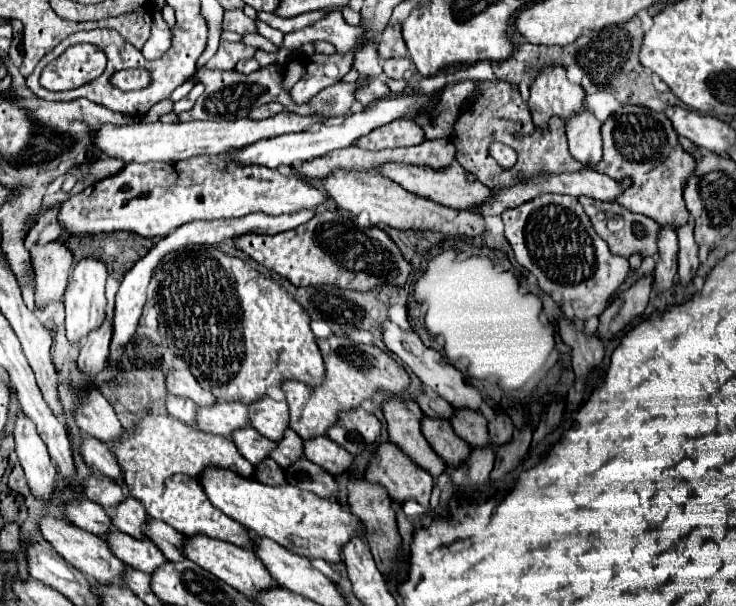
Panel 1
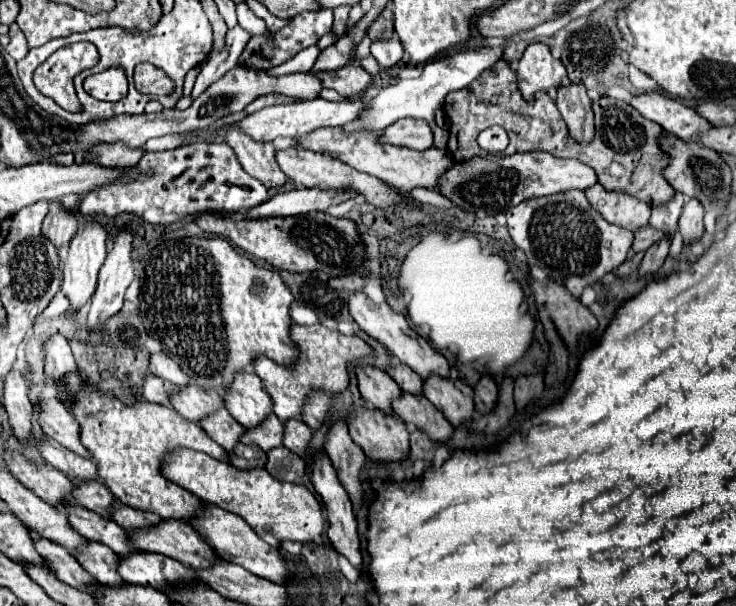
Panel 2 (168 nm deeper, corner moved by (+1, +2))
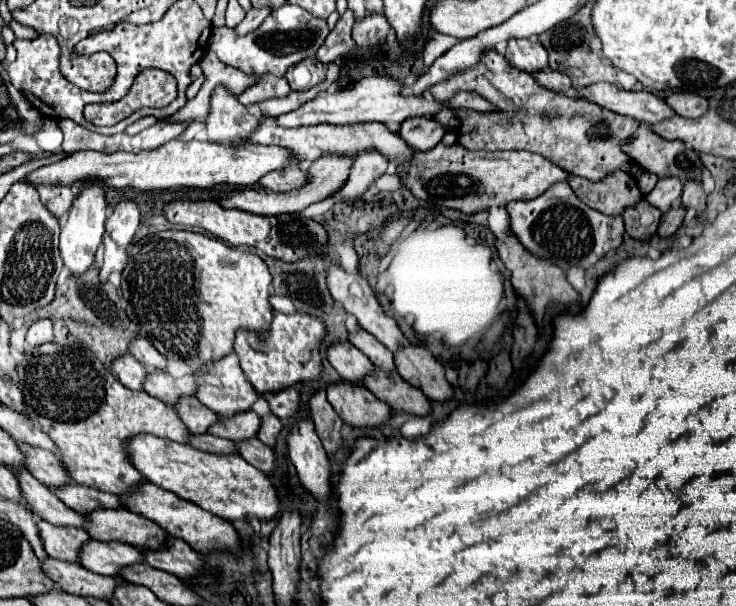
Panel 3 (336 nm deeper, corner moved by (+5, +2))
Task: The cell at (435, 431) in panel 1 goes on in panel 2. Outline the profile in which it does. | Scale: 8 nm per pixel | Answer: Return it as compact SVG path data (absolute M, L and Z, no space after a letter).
M403 392L391 404L391 408L403 422L427 432L431 440L445 442L453 434L453 426L449 424L449 420L445 420L445 416L425 396Z

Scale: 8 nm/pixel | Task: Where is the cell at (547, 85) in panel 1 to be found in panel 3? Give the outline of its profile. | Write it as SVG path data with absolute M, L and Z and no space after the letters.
M509 40L505 58L511 66L529 74L549 70L547 50L541 46L539 40Z

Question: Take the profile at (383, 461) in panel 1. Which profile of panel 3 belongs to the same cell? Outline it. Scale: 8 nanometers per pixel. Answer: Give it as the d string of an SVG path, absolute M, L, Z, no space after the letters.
M333 384L327 388L327 400L341 420L353 428L377 428L393 418L391 408L377 400L365 386Z

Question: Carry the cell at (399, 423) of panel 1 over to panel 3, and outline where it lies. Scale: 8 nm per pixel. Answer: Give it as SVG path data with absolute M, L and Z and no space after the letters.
M349 342L331 346L327 350L327 360L339 372L339 376L351 384L363 384L363 378L375 370L371 360L367 360L367 356Z

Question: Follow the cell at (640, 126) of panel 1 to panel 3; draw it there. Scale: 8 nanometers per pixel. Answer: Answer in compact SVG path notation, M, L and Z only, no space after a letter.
M495 50L487 52L477 68L469 68L469 72L461 72L461 76L453 76L453 80L431 90L433 98L439 102L449 102L457 92L479 94L499 108L493 112L451 108L461 120L457 142L467 150L537 152L563 170L593 182L603 180L615 170L629 172L629 156L623 152L623 142L635 134L639 126L637 120L615 114L591 100L547 92L531 74L517 72L517 68L507 64L507 60Z

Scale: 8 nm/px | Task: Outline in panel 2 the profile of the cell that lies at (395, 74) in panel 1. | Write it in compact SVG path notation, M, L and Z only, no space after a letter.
M387 38L387 40L373 40L371 42L371 54L379 62L379 66L389 68L397 64L403 56L403 46L399 38Z

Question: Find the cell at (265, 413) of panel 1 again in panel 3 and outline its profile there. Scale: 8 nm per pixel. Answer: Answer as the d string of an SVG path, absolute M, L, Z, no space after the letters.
M229 354L217 364L209 364L197 378L197 398L215 414L231 418L247 412L259 394L239 368L237 356Z

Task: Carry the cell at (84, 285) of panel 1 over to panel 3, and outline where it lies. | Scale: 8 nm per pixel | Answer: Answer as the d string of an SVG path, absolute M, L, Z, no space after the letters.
M101 184L85 186L69 210L69 216L61 230L61 242L59 242L59 252L61 252L63 264L69 268L69 272L73 276L85 274L95 264L95 252L101 246L101 238L105 232L105 218L107 218L105 188Z

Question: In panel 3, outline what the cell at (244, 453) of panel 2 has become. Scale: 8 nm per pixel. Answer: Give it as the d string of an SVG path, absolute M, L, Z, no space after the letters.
M201 434L201 436L191 436L189 440L191 446L205 450L205 452L215 452L215 454L237 454L235 442L211 436L211 434Z

